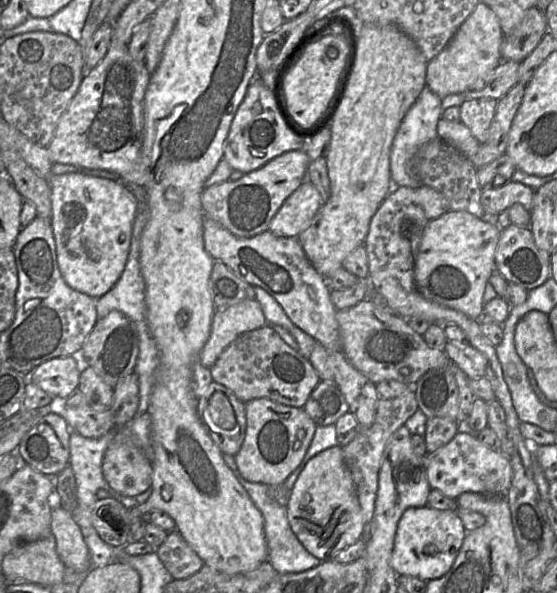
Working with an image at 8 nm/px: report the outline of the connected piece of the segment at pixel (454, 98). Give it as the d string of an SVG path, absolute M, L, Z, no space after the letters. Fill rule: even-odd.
M427 85L423 88L418 99L405 115L393 139L390 152L391 180L395 186L405 186L418 189L423 184L412 174L411 162L416 152L426 143L438 137L437 124L442 113L449 107L460 107L466 97L463 93L450 94L441 99Z

